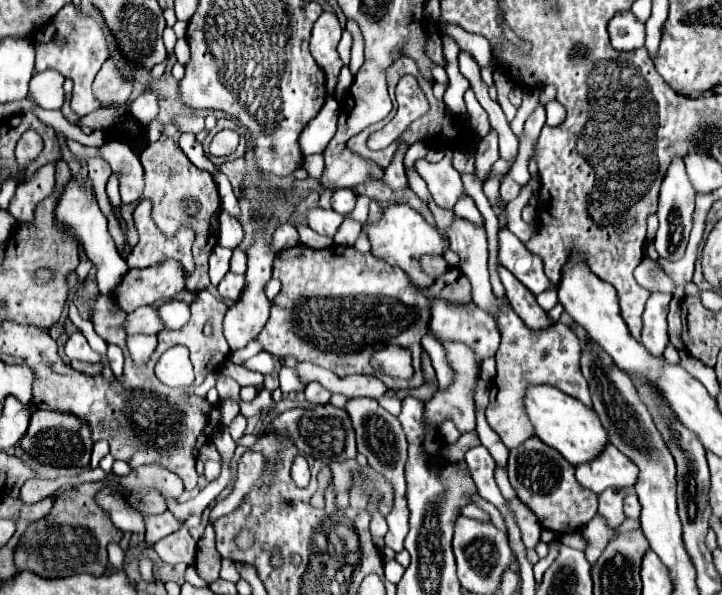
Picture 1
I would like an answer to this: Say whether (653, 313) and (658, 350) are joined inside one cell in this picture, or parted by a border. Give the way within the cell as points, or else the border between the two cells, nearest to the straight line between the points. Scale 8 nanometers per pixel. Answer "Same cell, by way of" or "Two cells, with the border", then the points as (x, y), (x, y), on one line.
Same cell, by way of (658, 331)

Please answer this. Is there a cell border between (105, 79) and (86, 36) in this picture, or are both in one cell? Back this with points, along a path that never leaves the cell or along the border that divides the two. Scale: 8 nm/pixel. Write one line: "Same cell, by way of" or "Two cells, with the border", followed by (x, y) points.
Two cells, with the border (108, 106), (99, 98), (96, 98), (96, 95), (93, 93), (92, 84), (99, 69), (109, 58)

